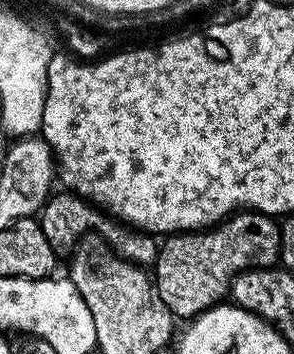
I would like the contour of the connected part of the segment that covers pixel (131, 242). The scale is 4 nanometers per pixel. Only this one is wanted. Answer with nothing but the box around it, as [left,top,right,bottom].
[36,193,160,268]

